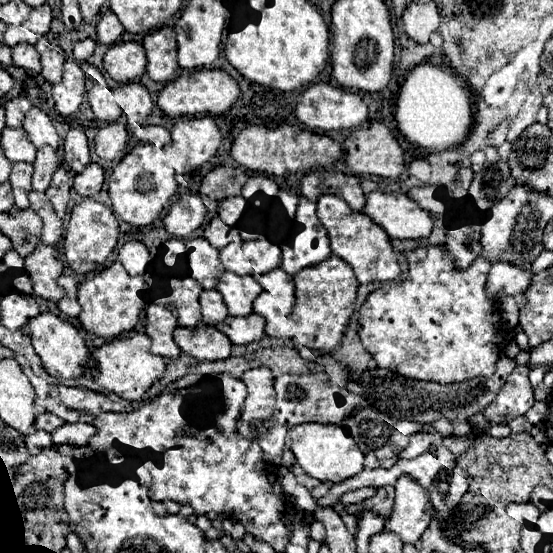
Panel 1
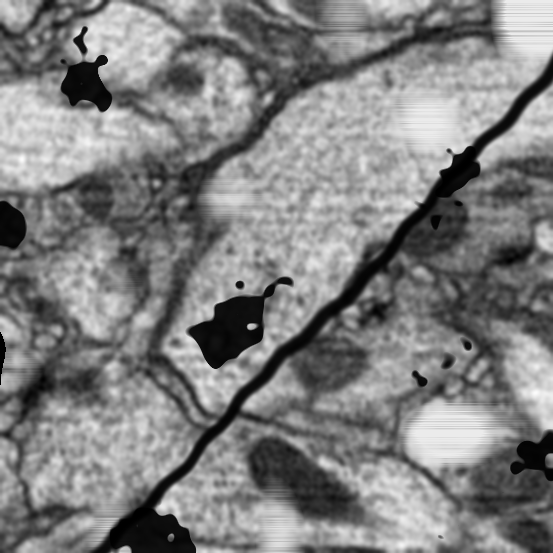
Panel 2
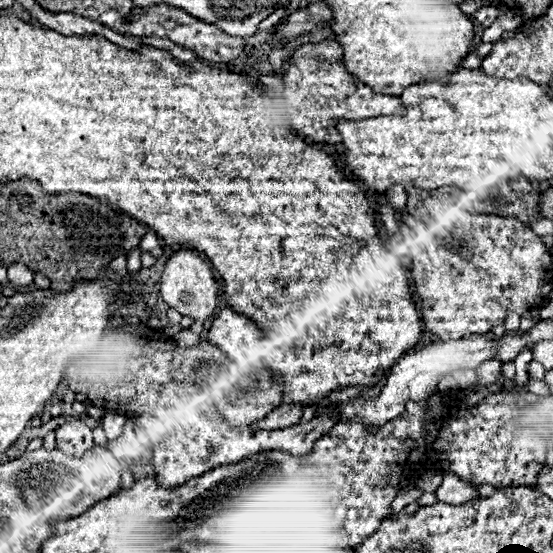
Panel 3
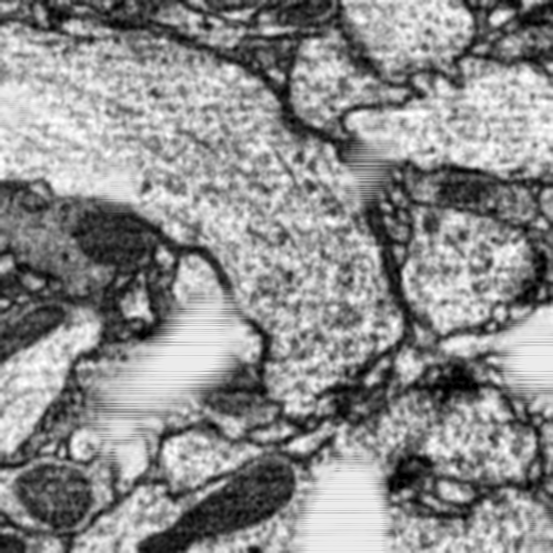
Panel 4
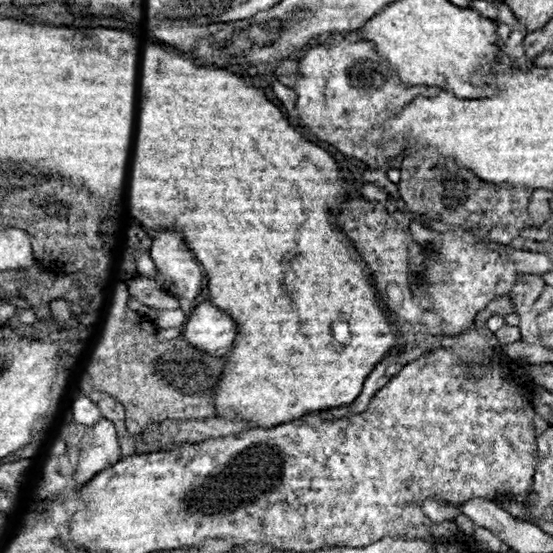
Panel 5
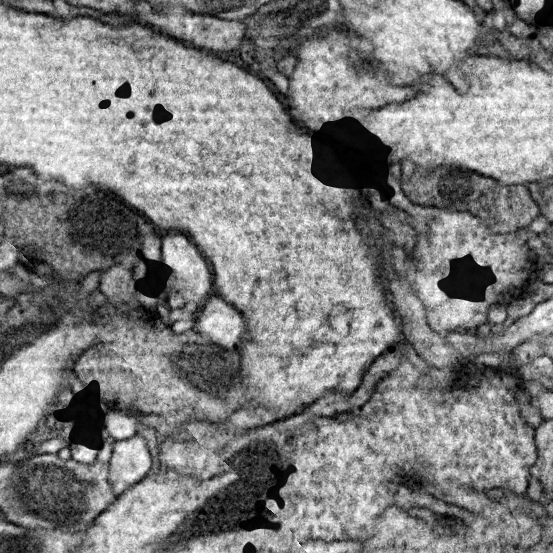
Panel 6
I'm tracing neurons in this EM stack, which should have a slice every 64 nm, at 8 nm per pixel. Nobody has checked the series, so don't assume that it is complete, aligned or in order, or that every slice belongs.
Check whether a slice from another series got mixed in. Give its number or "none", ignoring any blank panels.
1

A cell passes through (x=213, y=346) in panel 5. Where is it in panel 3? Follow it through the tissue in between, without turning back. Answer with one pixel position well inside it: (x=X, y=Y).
(x=239, y=338)

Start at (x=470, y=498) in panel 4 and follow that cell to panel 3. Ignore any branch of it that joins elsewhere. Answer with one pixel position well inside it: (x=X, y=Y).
(x=453, y=491)

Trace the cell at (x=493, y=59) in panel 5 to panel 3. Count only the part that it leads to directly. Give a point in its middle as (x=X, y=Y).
(x=392, y=35)

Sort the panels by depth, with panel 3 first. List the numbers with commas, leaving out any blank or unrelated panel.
3, 4, 6, 2, 5

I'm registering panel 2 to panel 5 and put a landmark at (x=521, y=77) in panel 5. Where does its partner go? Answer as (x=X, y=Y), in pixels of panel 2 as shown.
(x=29, y=83)

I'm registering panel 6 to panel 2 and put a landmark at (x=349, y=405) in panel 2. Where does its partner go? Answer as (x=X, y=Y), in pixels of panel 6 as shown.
(x=185, y=406)

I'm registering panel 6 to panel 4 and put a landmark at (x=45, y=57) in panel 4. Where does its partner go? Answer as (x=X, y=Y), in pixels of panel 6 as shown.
(x=31, y=40)

